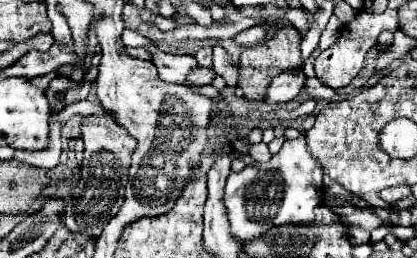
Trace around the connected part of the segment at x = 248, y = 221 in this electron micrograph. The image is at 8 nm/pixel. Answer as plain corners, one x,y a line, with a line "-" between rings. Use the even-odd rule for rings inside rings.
305,136
285,140
283,148
265,164
249,164
241,172
231,172
225,186
225,208
231,222
231,234
239,242
265,234
277,224
307,224
313,222
313,208
323,200
323,172
309,158

